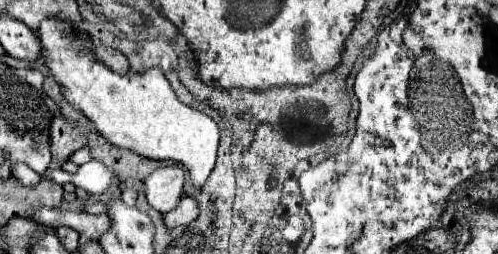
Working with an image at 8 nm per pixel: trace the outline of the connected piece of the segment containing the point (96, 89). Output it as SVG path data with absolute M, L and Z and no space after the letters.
M44 19L38 33L44 45L44 63L62 87L64 99L82 111L108 143L146 159L180 163L188 171L194 189L204 187L216 161L218 125L206 113L180 103L160 69L120 77L96 61L82 39L68 39L66 23Z

